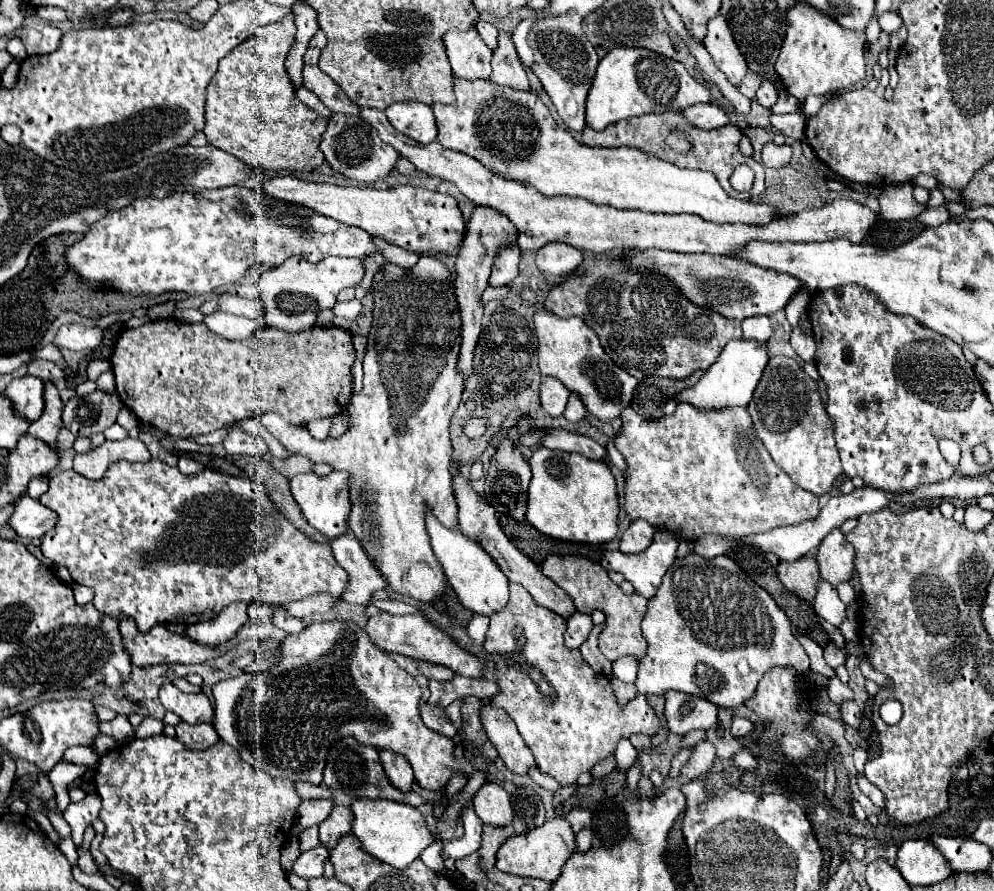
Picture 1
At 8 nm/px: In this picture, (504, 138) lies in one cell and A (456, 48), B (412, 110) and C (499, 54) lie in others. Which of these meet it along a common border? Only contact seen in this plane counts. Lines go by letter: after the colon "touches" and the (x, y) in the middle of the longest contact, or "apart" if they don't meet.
A: touches (472, 80)
B: touches (435, 122)
C: touches (508, 86)

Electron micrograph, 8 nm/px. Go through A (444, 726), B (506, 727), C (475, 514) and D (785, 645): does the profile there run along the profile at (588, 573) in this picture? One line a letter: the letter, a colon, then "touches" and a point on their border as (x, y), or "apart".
A: apart
B: apart
C: touches (559, 586)
D: touches (641, 630)

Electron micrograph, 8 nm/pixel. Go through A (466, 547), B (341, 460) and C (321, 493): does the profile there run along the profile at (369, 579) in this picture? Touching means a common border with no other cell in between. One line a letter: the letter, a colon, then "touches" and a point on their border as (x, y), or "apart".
A: apart
B: touches (369, 557)
C: touches (338, 535)

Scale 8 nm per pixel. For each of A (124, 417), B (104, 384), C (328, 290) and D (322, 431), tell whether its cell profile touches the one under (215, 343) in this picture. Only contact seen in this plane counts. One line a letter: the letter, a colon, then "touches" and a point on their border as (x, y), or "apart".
A: touches (134, 414)
B: touches (114, 380)
C: touches (289, 331)
D: touches (318, 419)

